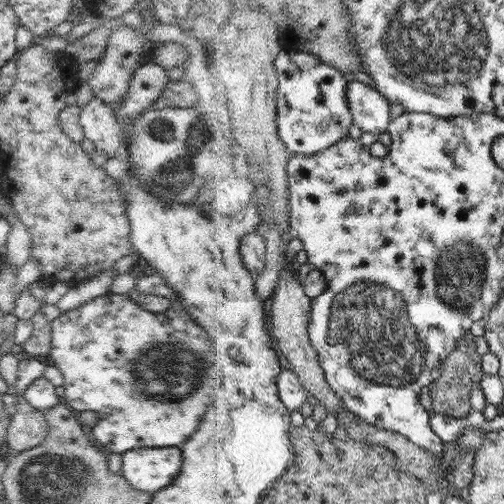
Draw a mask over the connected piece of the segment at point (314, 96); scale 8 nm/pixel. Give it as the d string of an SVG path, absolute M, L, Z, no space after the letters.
M284 48L276 64L280 79L277 123L293 154L314 156L348 138L355 114L349 101L349 82L341 70L326 64L316 53L291 48Z

